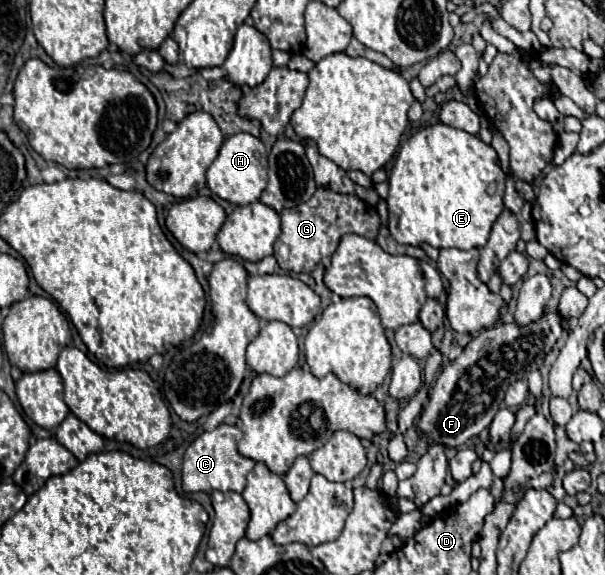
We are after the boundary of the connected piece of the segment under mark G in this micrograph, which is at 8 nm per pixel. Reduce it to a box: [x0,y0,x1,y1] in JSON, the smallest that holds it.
[274,187,380,273]

